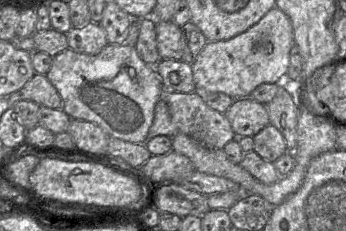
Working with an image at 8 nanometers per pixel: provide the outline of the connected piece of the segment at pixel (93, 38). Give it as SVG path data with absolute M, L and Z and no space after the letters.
M90 22L82 28L71 28L67 33L68 47L77 53L97 55L109 43L100 23Z

